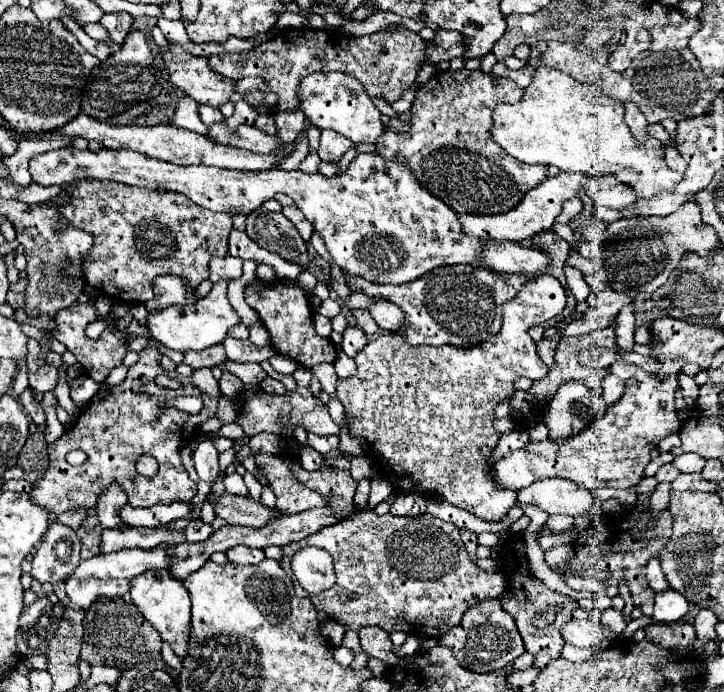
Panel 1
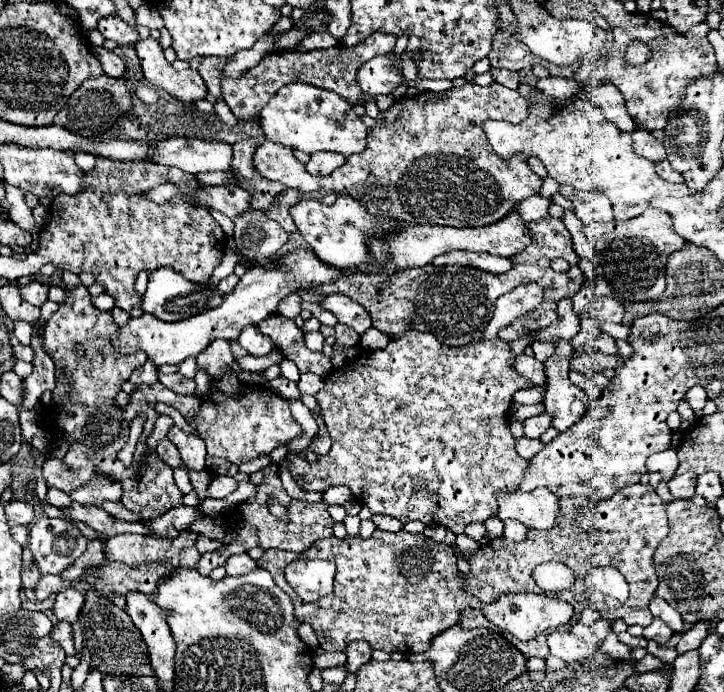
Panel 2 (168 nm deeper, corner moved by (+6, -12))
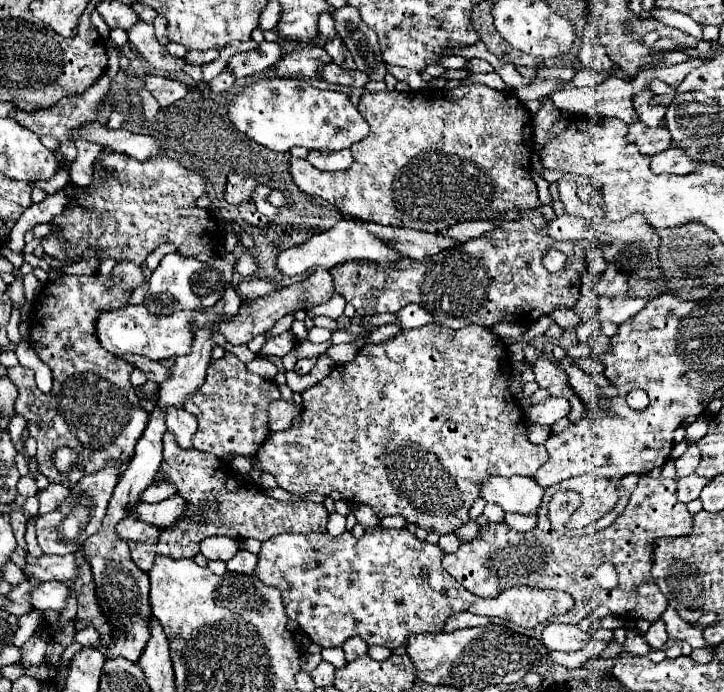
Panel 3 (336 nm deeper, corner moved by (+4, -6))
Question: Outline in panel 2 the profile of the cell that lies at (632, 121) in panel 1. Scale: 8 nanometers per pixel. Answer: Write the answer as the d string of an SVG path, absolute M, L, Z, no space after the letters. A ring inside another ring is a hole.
M603 84L603 86L589 86L585 88L589 92L589 96L593 98L593 102L603 108L605 116L615 122L617 128L621 128L623 132L633 132L635 130L635 122L631 120L627 108L625 108L625 100L623 96L617 92L617 88L613 84Z

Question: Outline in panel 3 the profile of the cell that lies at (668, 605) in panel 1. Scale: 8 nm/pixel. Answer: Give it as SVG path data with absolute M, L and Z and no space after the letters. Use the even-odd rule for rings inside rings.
M661 620L653 622L651 628L645 632L645 640L651 646L651 650L663 650L663 646L669 642L665 622L661 622Z

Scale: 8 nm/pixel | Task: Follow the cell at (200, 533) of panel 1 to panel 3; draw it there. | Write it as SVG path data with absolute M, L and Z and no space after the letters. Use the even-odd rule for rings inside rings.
M211 536L205 538L201 542L201 554L207 560L231 560L235 554L239 552L239 544L233 538L225 538L225 536Z

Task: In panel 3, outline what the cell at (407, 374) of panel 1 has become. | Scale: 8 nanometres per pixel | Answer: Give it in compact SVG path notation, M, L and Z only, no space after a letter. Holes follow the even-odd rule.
M427 324L417 330L403 330L397 334L393 340L379 344L379 346L363 346L359 348L357 356L353 362L347 364L335 364L333 370L329 372L327 378L311 386L309 390L301 392L303 398L303 416L299 426L291 426L289 430L269 434L265 442L257 450L257 470L259 472L269 472L279 488L291 492L291 494L309 494L309 492L319 492L319 494L329 494L331 490L337 490L343 500L347 502L359 502L367 504L375 510L379 518L385 516L403 516L407 522L415 524L417 528L423 528L427 532L437 532L437 534L451 534L455 528L461 524L469 522L469 508L473 502L479 498L479 486L485 480L485 476L535 476L535 472L549 460L549 454L545 452L545 446L531 444L527 438L527 424L525 424L525 414L521 412L517 398L507 390L507 380L509 380L509 352L507 346L501 342L501 338L493 336L489 328L483 326L465 326L461 330L449 330L437 324Z

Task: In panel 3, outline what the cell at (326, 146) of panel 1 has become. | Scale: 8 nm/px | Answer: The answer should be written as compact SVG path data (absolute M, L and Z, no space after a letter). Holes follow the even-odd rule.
M313 150L309 152L307 160L317 168L317 170L345 170L353 164L353 156L351 150L339 150L339 152L325 152L325 150Z

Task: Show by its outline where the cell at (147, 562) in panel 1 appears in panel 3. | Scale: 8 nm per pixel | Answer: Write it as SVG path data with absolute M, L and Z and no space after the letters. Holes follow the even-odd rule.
M23 580L19 584L13 584L11 592L7 594L7 600L9 604L3 606L5 612L13 614L13 616L23 616L23 614L29 614L33 610L33 606L29 604L29 592L39 584L39 580Z

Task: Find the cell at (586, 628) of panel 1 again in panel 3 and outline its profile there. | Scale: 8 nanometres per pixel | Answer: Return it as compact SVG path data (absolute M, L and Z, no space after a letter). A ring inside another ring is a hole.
M549 624L545 626L541 640L549 650L577 652L585 648L585 644L589 642L589 634L569 624Z

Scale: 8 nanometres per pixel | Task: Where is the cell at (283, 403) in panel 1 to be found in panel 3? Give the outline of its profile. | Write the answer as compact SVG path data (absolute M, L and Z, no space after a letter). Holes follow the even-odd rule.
M225 352L221 360L213 360L209 364L207 378L201 390L185 398L183 408L191 412L199 422L199 428L193 434L193 448L201 452L211 452L219 458L227 454L255 456L257 448L269 434L267 406L279 398L281 394L273 380L265 380L257 374L249 374L245 364L237 356Z

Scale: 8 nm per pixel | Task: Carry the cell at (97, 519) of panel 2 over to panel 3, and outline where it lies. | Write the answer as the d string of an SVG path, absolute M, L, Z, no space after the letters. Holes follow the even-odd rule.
M49 484L45 490L39 490L37 496L39 496L39 514L47 514L59 506L61 498L65 500L69 496L69 488L61 484Z

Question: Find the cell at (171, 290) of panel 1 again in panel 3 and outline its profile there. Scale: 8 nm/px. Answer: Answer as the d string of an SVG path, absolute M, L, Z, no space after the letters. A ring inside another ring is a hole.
M179 252L165 254L157 270L149 278L149 290L145 294L145 308L151 314L173 314L179 310L203 310L215 306L225 288L231 284L235 270L235 256L221 252L209 262L199 262L195 258L185 258Z

